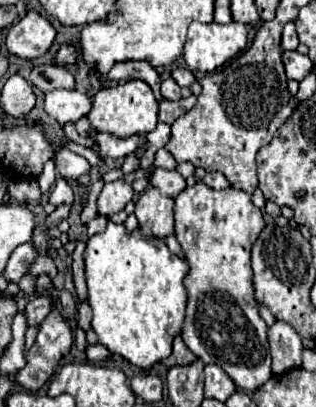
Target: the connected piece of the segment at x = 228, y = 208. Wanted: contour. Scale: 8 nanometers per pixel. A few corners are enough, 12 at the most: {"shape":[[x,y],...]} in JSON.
{"shape":[[203,183],[175,199],[181,337],[243,391],[273,375],[251,285],[263,215]]}

